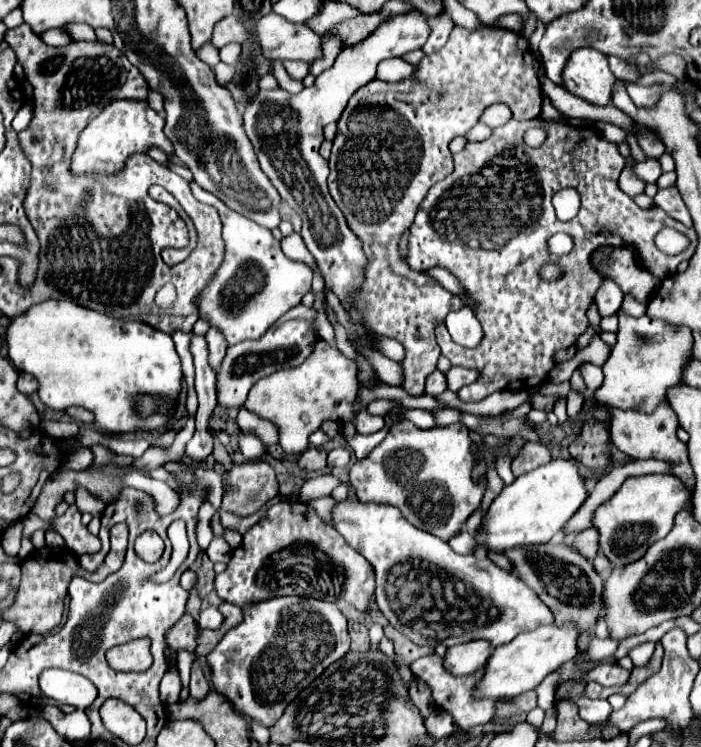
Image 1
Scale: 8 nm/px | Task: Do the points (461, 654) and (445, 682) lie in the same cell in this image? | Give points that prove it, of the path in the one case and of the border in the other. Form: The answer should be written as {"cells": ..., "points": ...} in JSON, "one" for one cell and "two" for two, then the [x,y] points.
{"cells":"two","points":[[445,656],[445,666],[447,670],[450,673],[456,674],[457,676],[466,676],[475,673],[479,670],[485,670]]}

